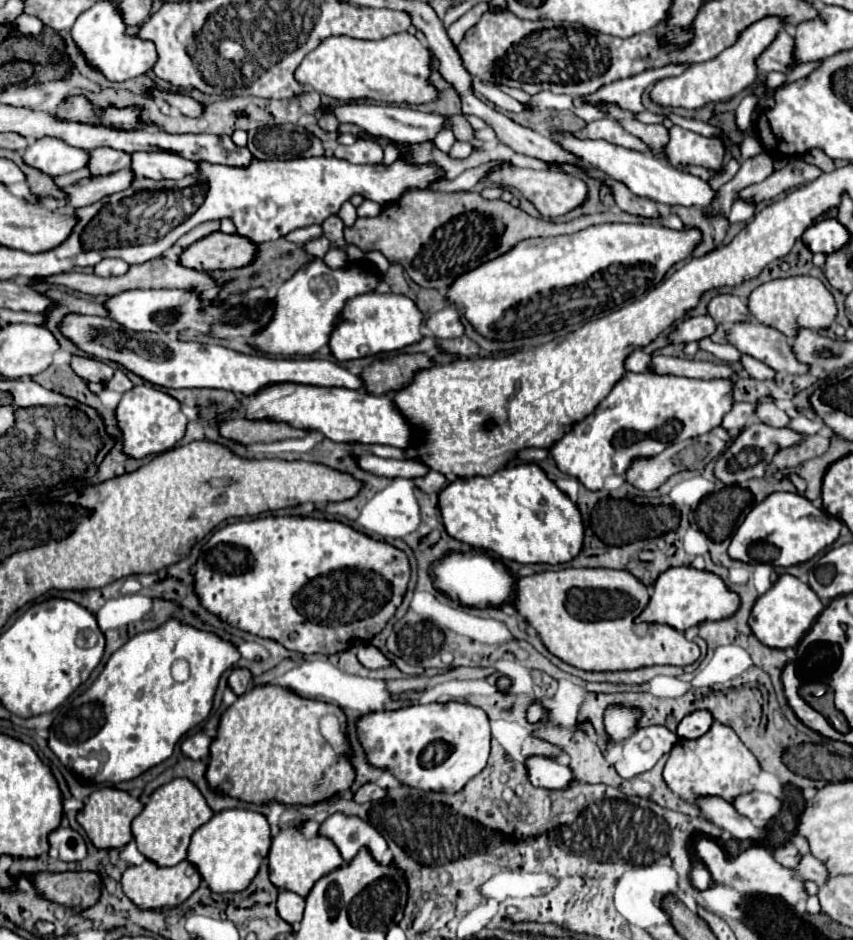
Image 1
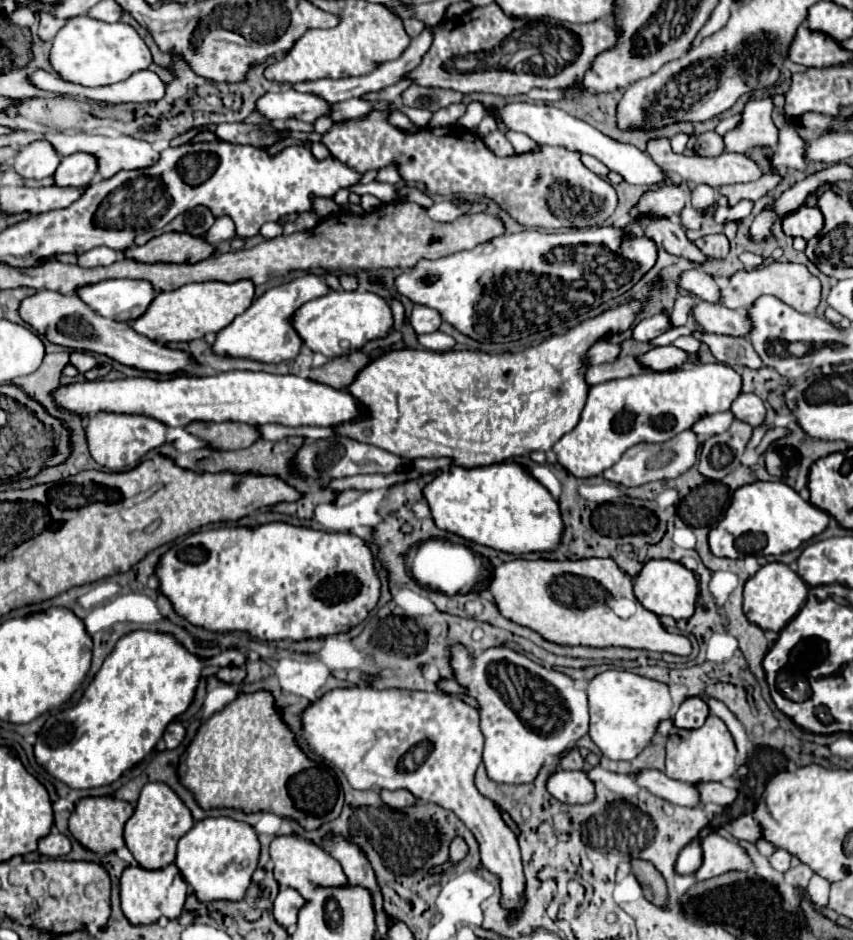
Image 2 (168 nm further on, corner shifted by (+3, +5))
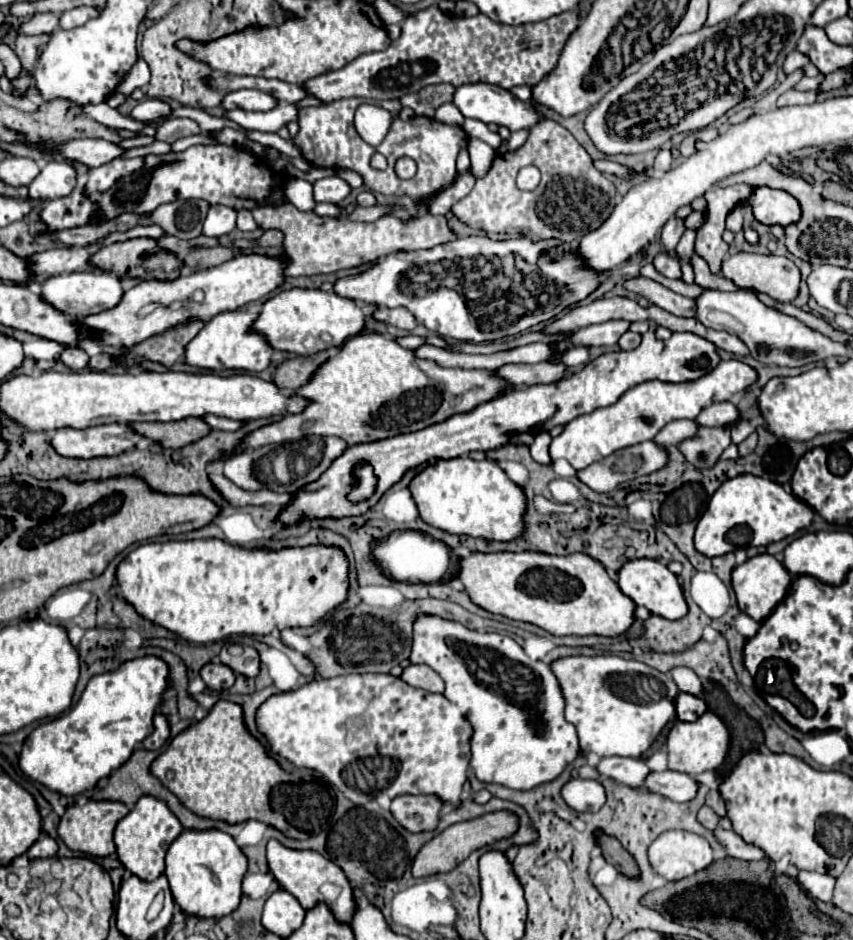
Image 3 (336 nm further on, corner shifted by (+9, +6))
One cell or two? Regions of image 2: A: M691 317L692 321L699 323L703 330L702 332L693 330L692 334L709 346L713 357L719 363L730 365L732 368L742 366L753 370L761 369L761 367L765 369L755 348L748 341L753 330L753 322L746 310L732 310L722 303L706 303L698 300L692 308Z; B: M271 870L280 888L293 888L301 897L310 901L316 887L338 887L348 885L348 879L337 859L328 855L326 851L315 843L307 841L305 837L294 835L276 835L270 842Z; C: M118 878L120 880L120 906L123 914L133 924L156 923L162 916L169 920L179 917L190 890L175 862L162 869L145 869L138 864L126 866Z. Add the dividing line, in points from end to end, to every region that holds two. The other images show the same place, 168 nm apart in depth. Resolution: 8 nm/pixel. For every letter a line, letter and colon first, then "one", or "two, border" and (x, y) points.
A: two, border (703, 332), (727, 334), (747, 339)
B: one
C: one

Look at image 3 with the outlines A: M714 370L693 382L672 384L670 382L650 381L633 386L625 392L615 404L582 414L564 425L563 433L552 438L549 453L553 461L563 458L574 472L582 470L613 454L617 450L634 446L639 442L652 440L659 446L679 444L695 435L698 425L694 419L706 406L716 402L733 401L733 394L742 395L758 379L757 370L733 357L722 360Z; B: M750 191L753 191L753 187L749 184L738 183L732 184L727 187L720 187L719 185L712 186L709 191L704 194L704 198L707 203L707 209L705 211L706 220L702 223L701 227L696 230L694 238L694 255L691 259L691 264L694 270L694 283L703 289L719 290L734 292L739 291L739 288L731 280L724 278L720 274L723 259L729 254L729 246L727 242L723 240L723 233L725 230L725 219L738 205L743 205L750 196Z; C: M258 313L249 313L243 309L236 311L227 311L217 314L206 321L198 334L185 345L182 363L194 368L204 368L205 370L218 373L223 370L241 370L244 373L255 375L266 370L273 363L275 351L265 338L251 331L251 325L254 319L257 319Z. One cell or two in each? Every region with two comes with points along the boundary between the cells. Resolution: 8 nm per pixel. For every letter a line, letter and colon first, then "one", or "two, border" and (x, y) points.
A: two, border (693, 420), (680, 418), (669, 421), (652, 439)
B: two, border (694, 255), (699, 256), (712, 273), (719, 273)
C: one

